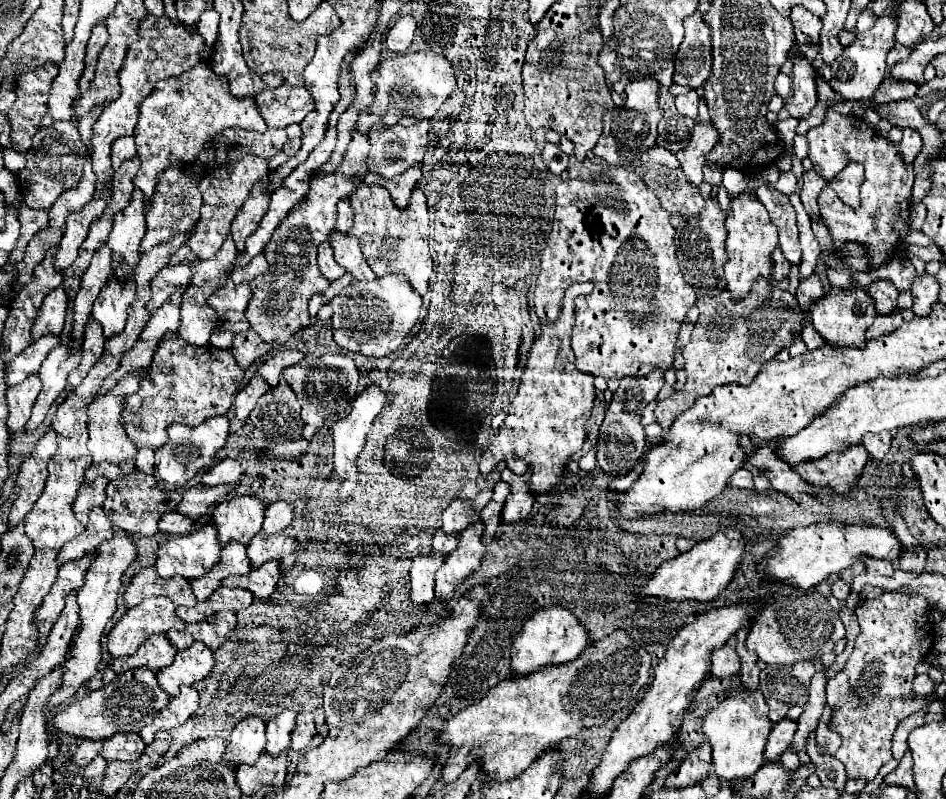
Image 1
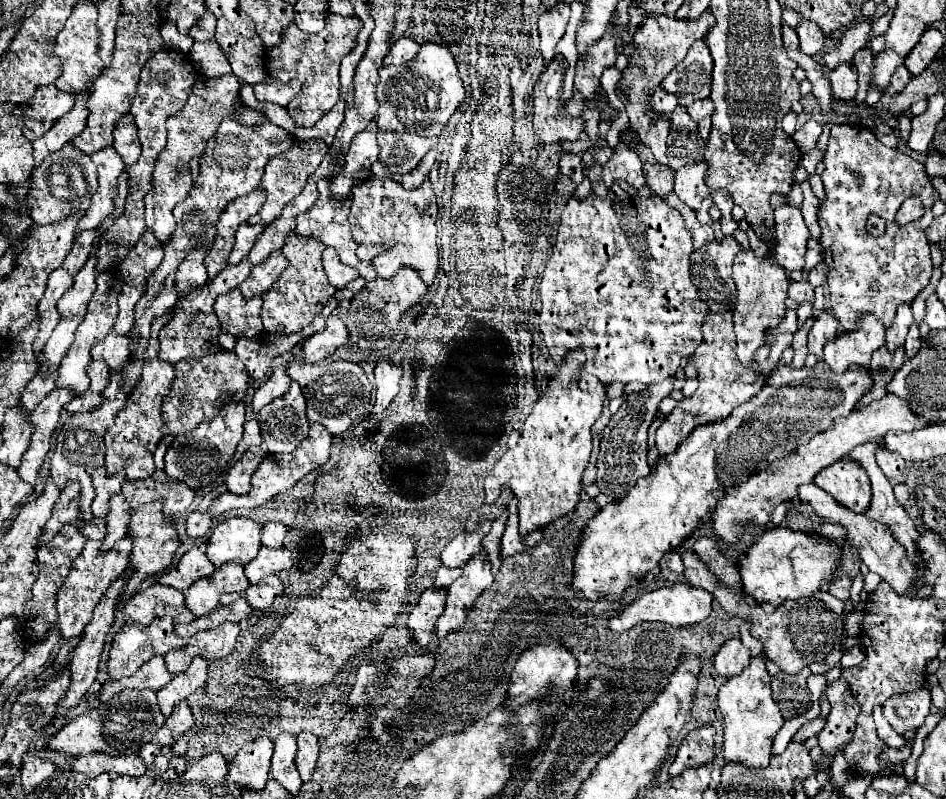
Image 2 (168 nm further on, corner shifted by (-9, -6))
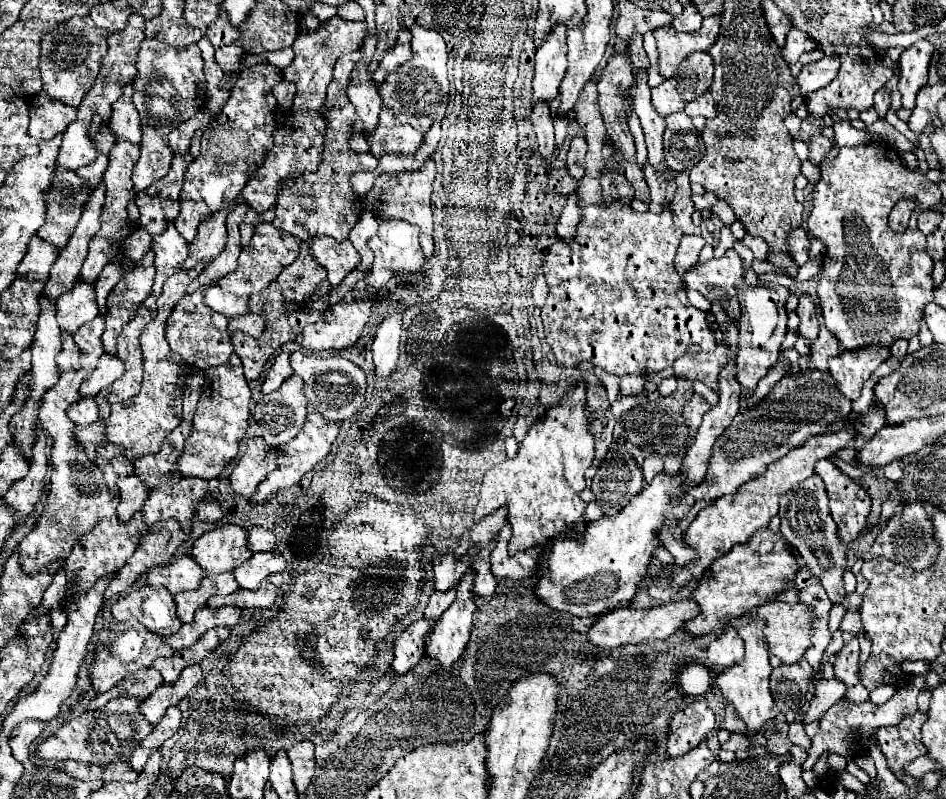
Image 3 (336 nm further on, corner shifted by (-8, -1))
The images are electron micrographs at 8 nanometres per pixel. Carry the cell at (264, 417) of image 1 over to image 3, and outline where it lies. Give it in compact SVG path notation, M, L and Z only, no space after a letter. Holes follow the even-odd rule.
M292 375L272 395L264 395L254 409L254 419L270 447L282 447L298 435L307 417L308 400L302 391L302 379Z

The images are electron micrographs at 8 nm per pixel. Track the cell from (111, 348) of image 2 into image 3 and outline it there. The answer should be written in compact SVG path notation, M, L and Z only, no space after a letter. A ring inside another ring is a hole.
M104 353L98 359L98 365L94 369L94 373L84 379L84 383L80 385L80 395L96 395L100 393L104 387L108 387L112 381L116 381L120 375L124 375L124 361L116 359L116 355L108 355Z

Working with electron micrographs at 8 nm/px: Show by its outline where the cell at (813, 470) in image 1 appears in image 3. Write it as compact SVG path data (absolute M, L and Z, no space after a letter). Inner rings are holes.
M822 459L816 463L816 475L824 481L830 499L830 513L838 525L838 533L846 545L856 541L858 533L866 527L870 513L870 495L860 483L844 475L832 461Z

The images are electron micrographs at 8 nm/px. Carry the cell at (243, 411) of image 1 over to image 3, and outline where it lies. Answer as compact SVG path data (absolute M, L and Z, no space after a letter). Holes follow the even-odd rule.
M286 353L278 355L276 361L274 361L274 365L270 367L270 371L268 371L268 375L266 375L266 379L264 379L260 391L262 391L264 395L276 391L276 387L280 387L292 373L294 373L294 371L292 371L292 367L290 367L290 363L288 363L288 355L286 355Z

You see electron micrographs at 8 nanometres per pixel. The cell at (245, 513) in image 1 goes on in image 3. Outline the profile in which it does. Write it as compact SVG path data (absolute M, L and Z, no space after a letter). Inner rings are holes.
M238 525L216 527L194 541L192 557L206 575L232 571L252 557L248 549L248 531Z

